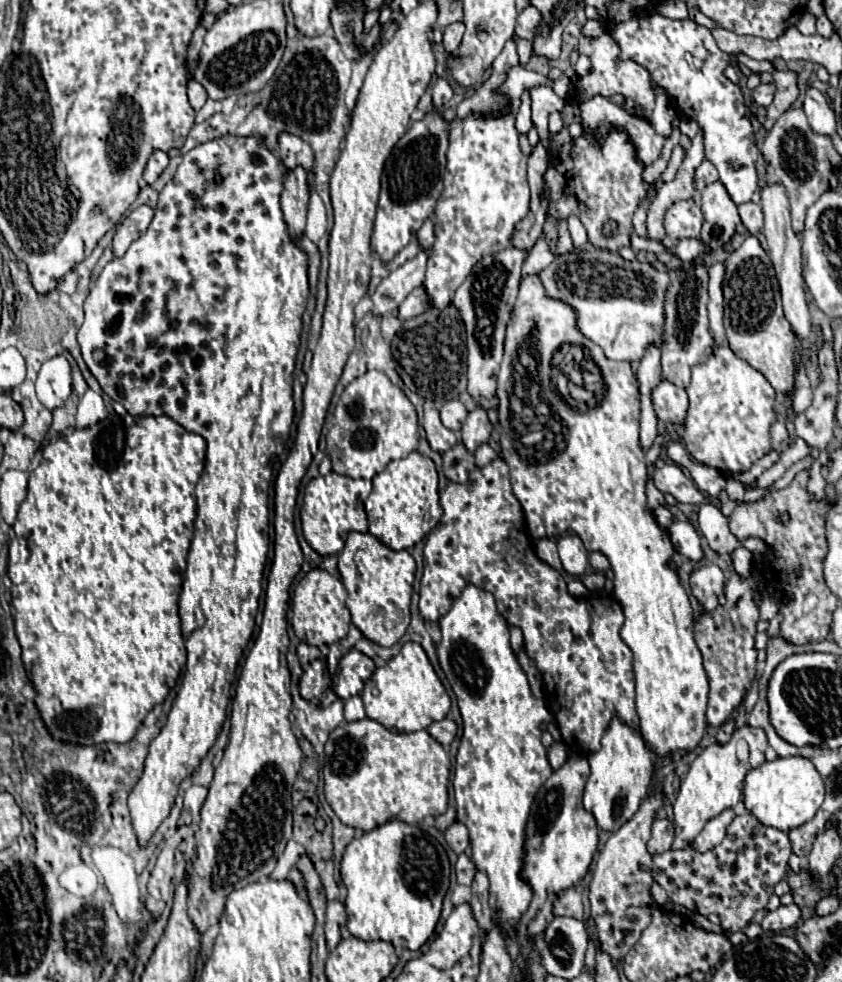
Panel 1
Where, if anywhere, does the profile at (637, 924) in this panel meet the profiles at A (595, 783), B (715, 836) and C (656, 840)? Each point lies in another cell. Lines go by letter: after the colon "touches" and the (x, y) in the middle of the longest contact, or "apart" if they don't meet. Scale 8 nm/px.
A: touches (632, 817)
B: apart
C: touches (649, 836)

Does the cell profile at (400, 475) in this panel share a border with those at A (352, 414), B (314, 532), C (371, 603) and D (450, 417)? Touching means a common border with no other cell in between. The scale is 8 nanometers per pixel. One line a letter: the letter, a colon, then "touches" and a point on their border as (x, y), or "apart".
A: touches (393, 460)
B: touches (364, 505)
C: touches (384, 543)
D: apart

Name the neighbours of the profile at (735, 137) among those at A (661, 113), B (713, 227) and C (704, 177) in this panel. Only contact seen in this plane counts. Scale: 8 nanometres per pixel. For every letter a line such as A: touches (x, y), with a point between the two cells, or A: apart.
A: touches (668, 97)
B: touches (727, 193)
C: touches (714, 166)

